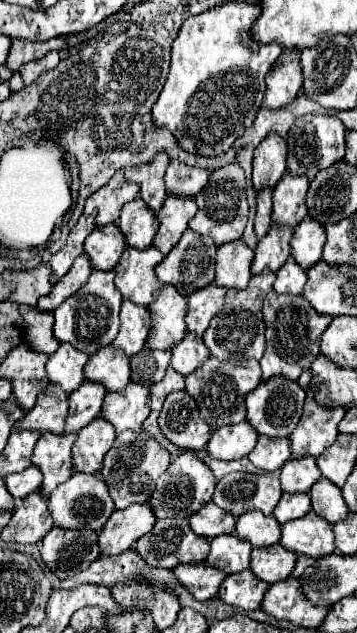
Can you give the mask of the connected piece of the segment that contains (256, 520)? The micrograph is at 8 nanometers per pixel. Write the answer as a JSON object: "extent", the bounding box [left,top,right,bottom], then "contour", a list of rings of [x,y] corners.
{"extent":[235,511,281,547],"contour":[[[249,511],[237,519],[235,535],[247,539],[253,547],[269,547],[279,543],[281,527],[275,517],[265,517],[259,511]]]}

